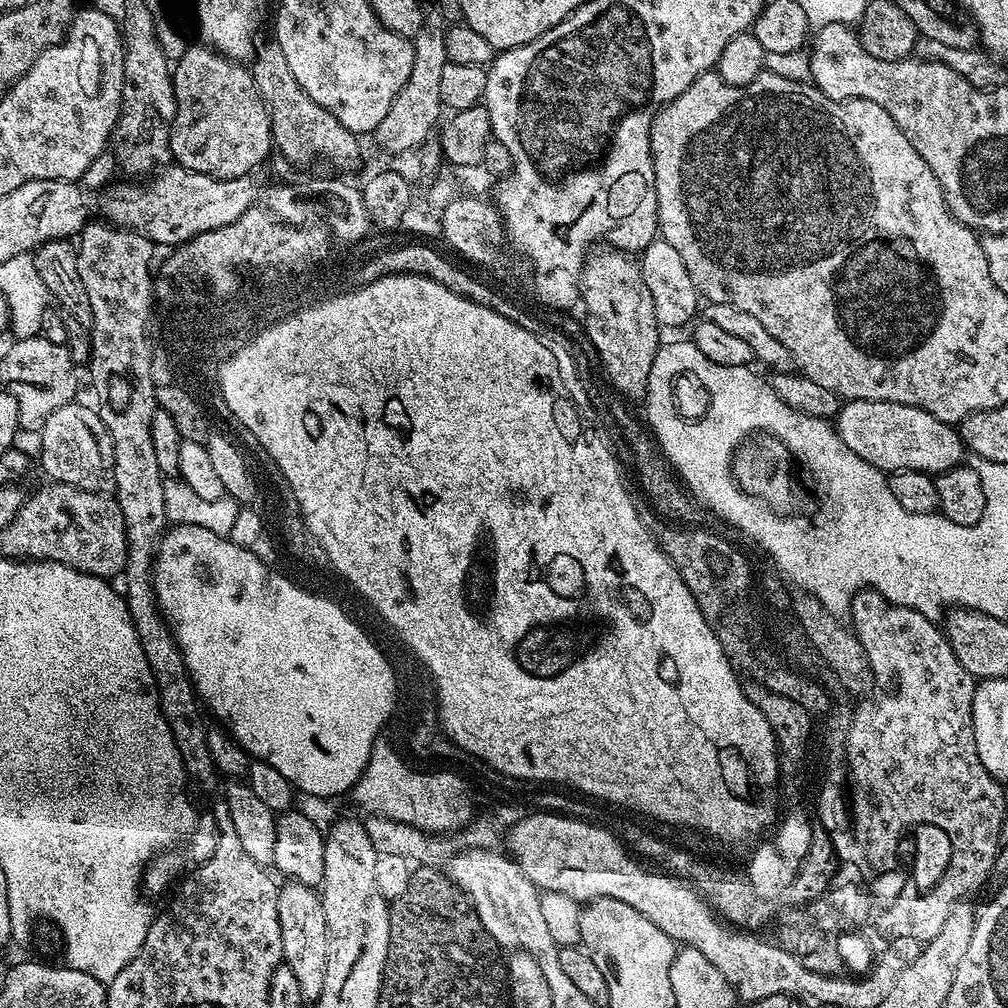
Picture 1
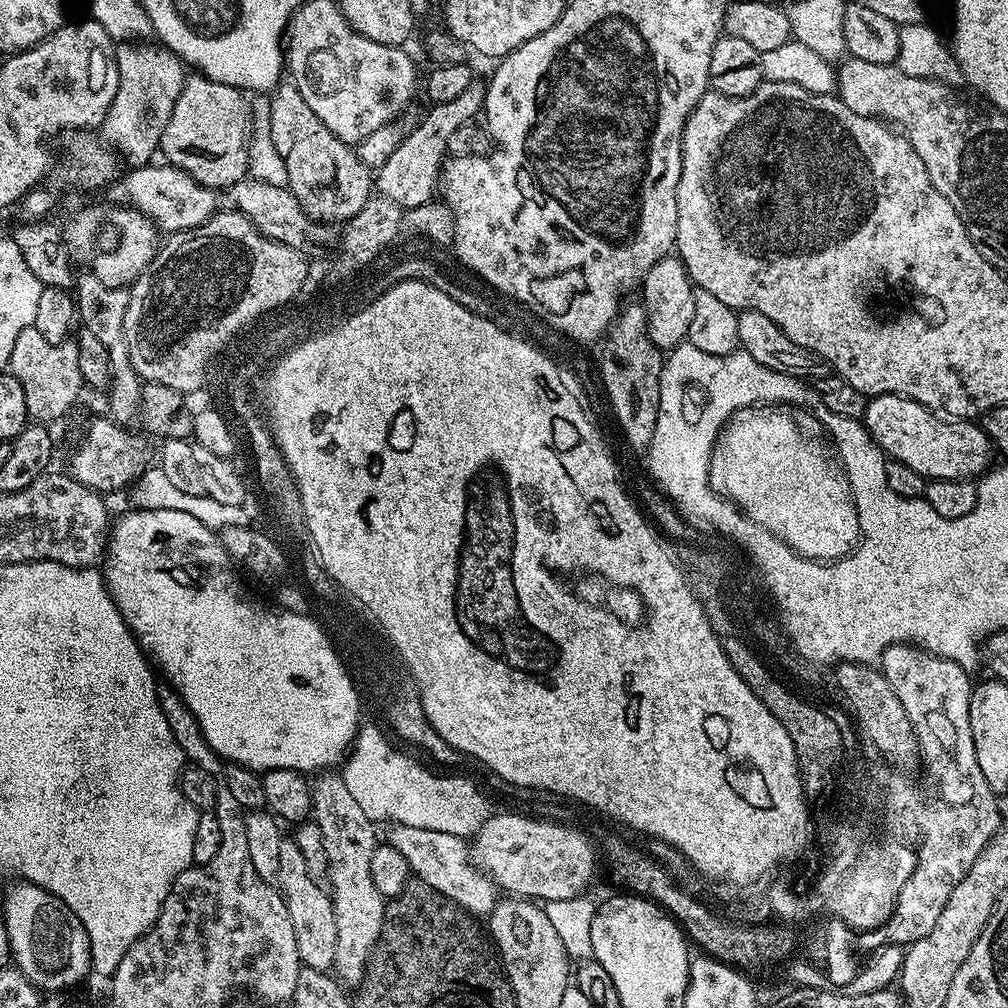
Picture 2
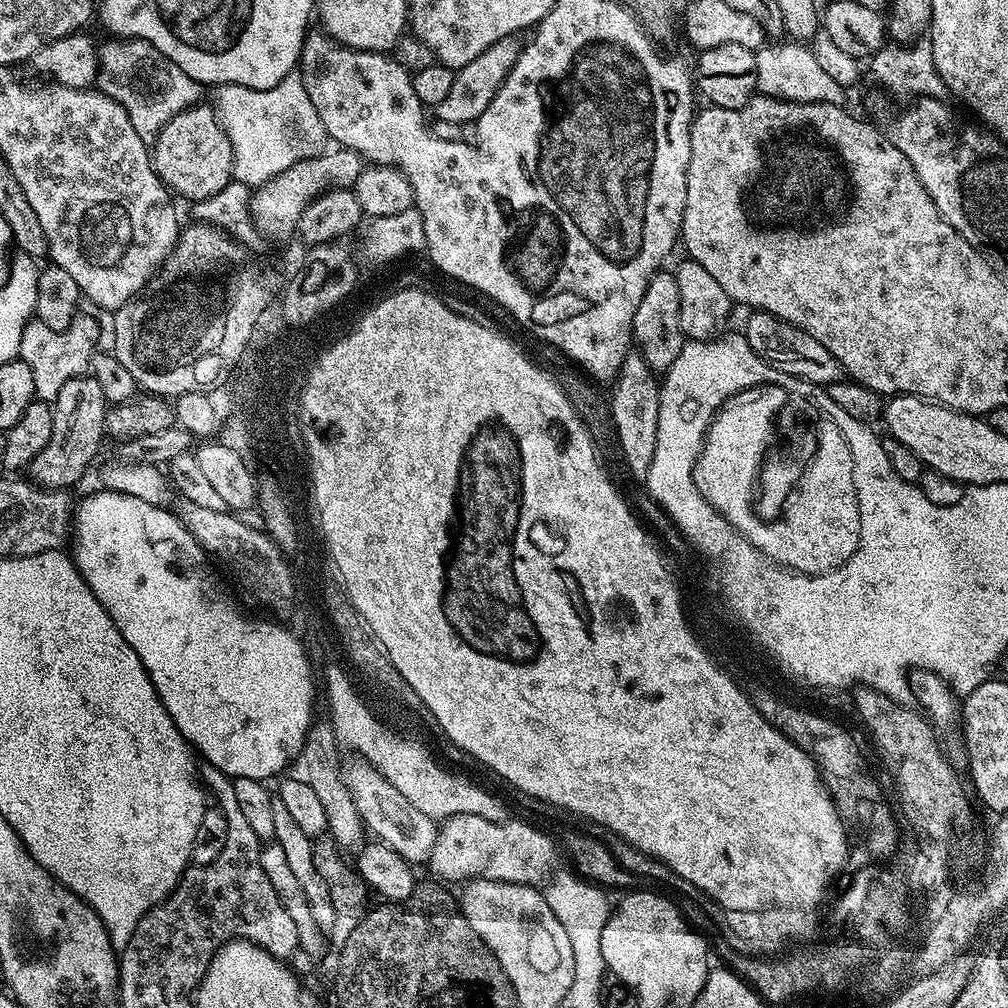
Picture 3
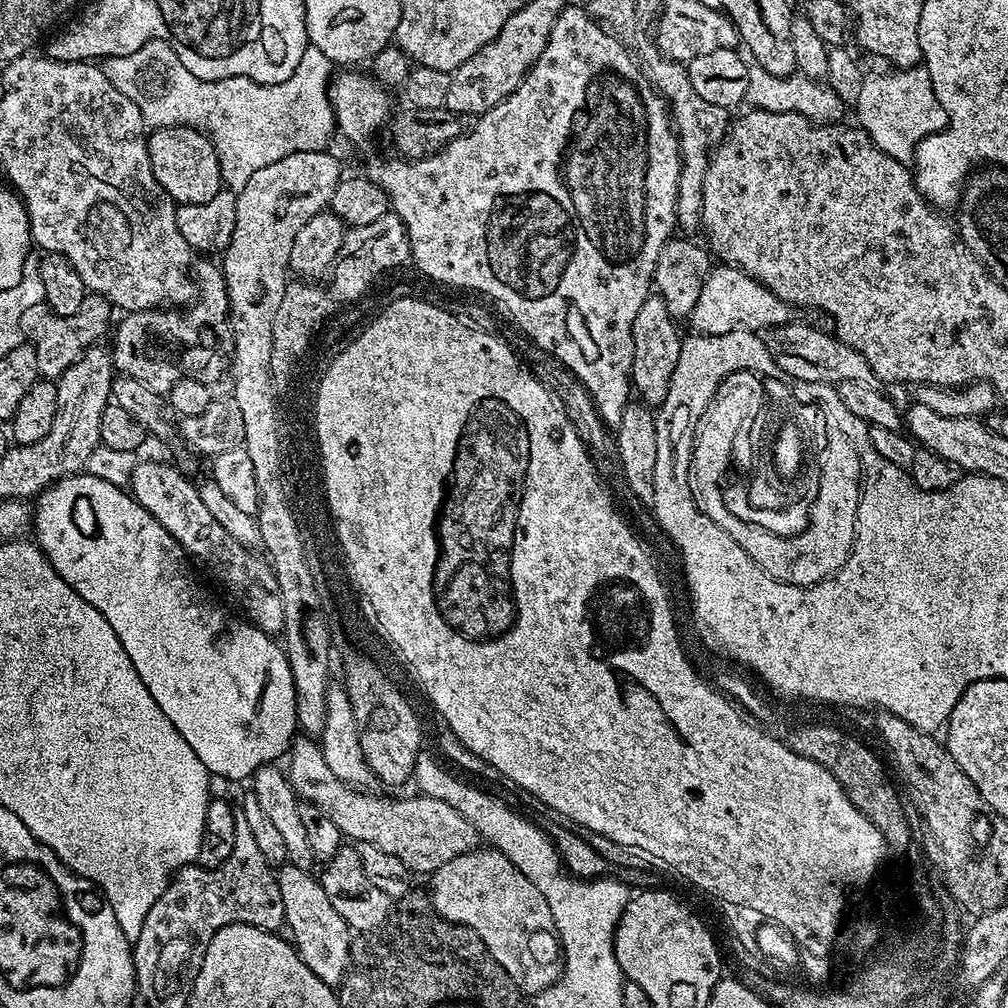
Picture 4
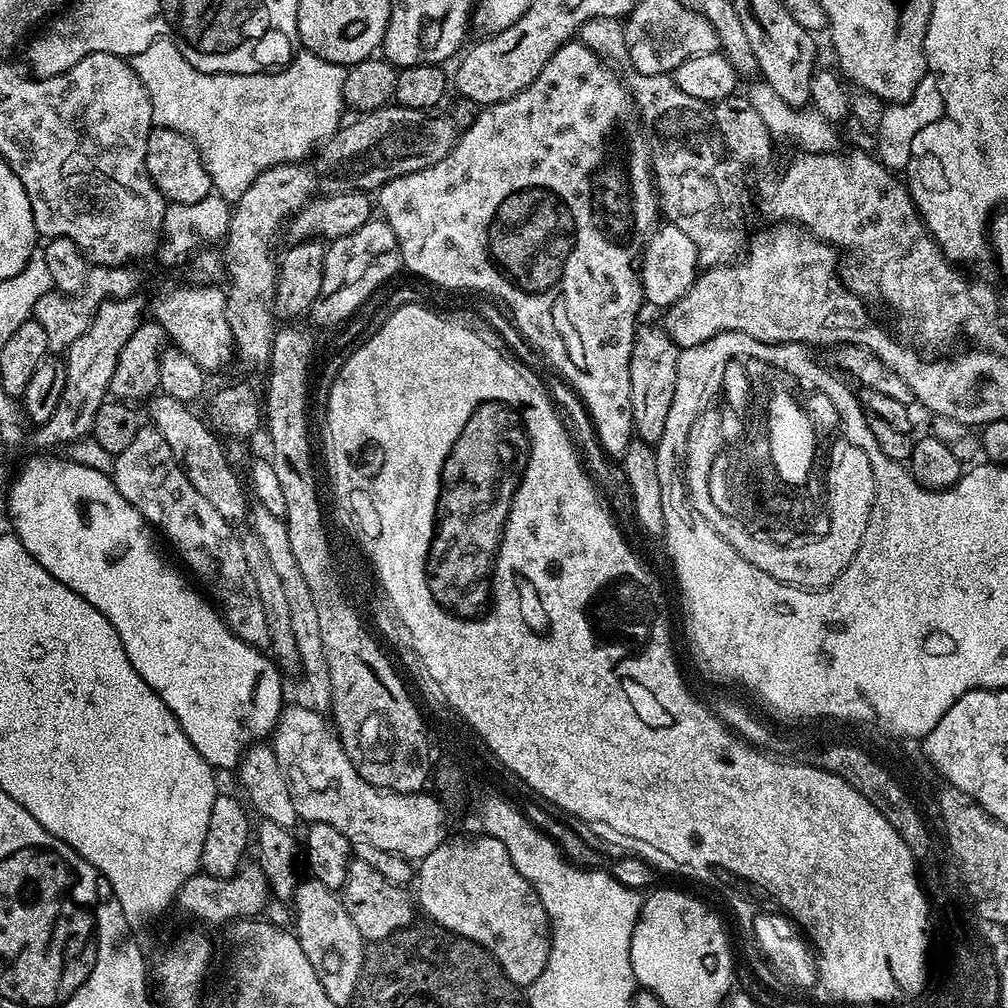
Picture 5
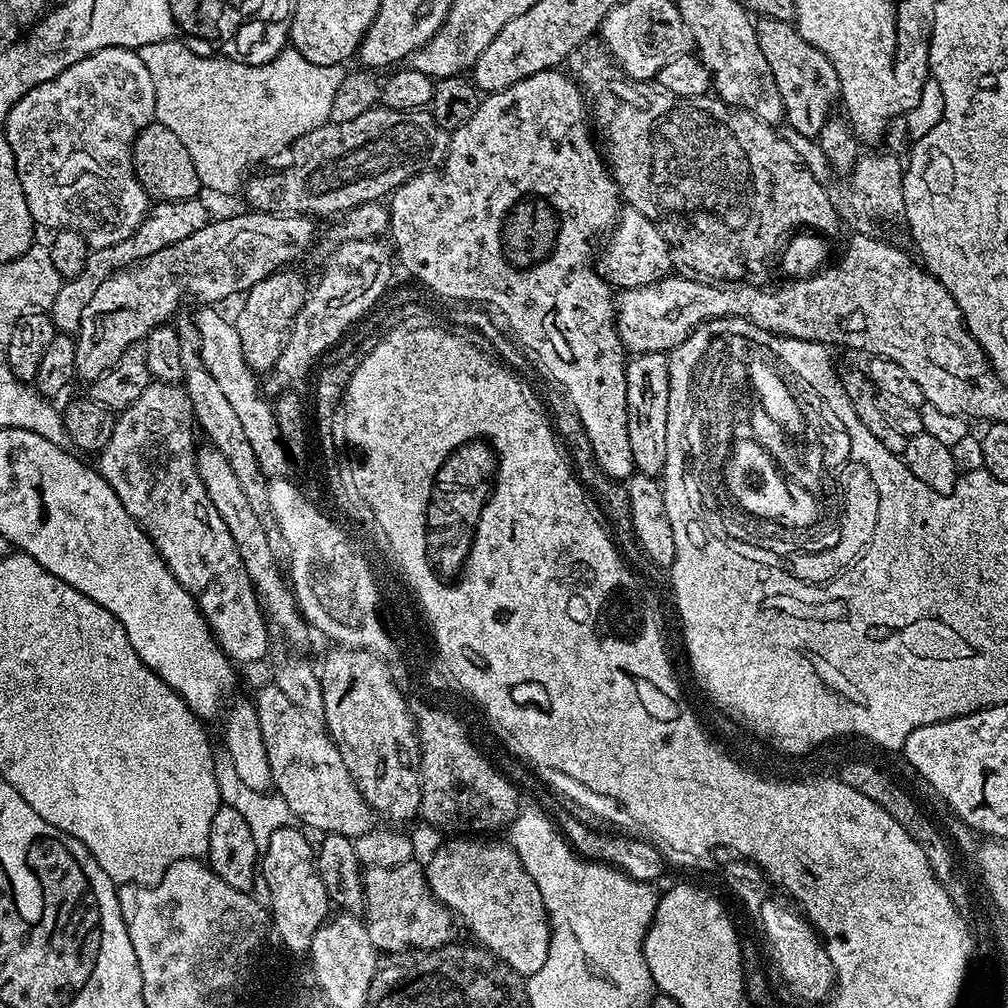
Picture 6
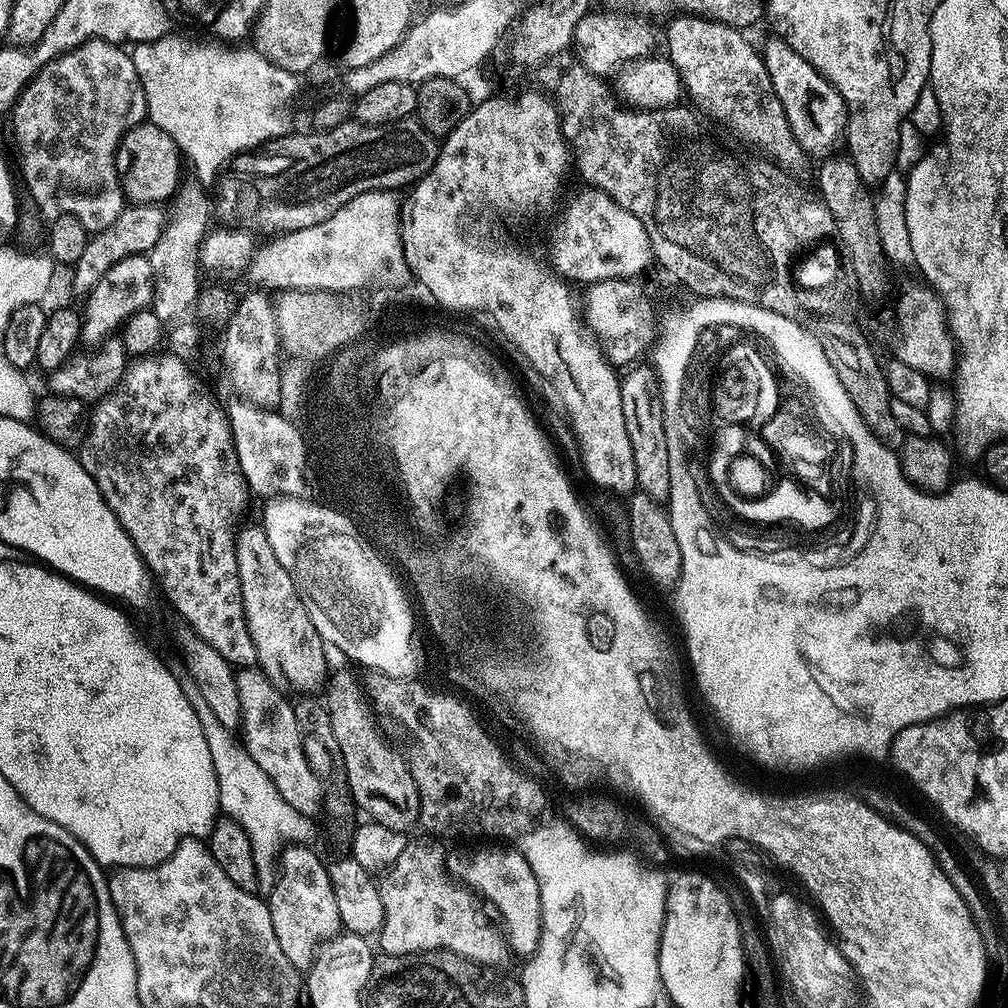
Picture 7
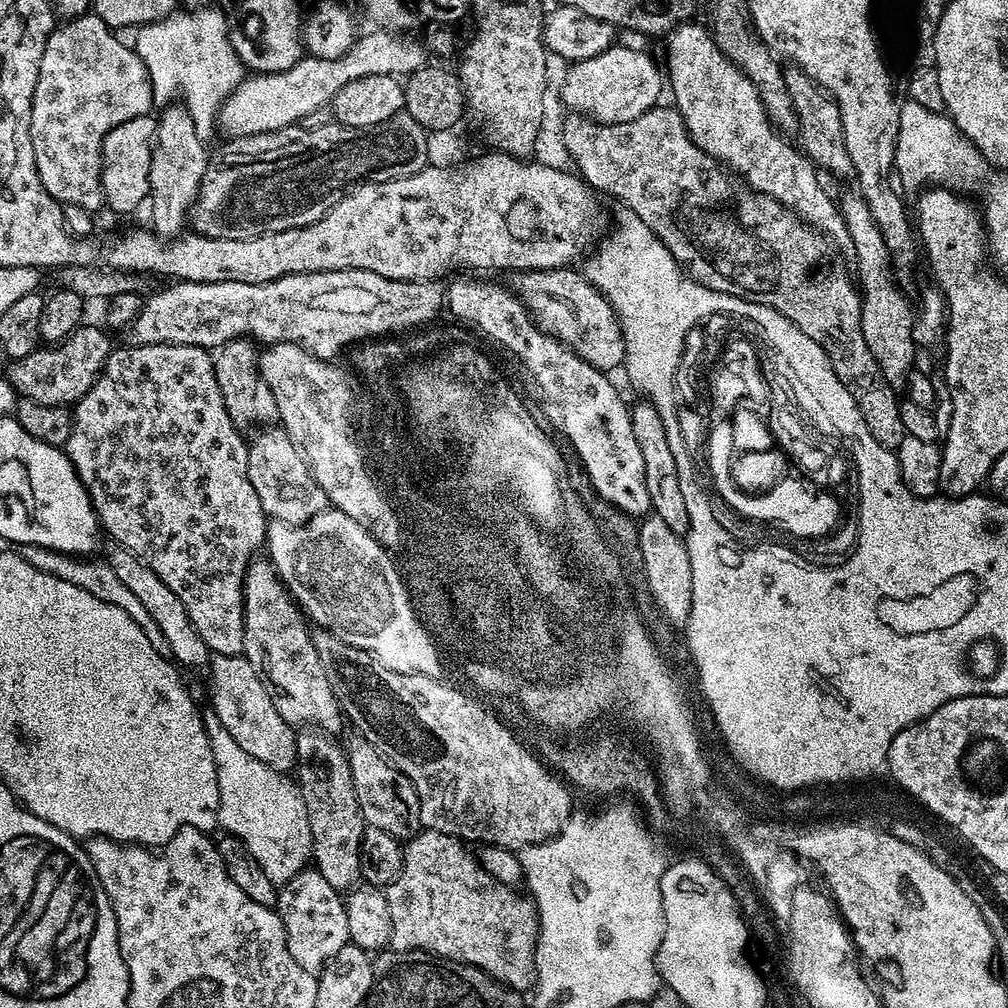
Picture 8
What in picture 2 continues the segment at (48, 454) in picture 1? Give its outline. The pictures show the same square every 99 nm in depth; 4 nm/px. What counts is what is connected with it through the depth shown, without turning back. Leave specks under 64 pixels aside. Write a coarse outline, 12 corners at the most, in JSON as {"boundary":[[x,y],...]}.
{"boundary":[[105,418],[85,430],[70,475],[101,494],[145,471],[143,442]]}

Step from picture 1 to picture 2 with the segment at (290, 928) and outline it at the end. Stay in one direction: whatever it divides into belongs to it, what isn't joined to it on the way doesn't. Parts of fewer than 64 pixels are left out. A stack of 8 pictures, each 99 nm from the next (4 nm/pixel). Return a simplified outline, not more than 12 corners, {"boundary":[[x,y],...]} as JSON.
{"boundary":[[295,839],[274,880],[301,965],[328,972],[338,942],[332,897]]}

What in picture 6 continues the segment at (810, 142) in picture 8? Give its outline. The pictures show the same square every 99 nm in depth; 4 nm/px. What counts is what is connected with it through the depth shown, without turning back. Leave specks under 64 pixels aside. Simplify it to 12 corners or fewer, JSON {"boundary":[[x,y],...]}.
{"boundary":[[755,21],[788,128],[816,138],[834,66],[791,23]]}

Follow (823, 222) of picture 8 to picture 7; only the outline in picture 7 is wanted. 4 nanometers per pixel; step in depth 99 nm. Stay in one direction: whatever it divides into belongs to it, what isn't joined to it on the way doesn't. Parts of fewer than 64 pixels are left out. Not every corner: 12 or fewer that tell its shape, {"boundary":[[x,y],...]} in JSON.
{"boundary":[[677,15],[666,59],[705,117],[802,171],[764,57],[728,24]]}

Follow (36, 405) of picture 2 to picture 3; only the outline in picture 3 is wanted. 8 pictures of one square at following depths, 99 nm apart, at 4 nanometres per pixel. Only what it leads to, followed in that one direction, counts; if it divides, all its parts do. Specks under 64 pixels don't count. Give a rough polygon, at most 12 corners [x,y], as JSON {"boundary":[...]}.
{"boundary":[[77,315],[68,329],[33,318],[19,359],[34,370],[35,399],[89,371],[100,324]]}

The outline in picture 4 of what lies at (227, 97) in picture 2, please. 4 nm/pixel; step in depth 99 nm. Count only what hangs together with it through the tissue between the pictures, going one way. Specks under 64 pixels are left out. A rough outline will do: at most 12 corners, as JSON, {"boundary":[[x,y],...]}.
{"boundary":[[197,128],[148,136],[154,178],[177,205],[222,191],[220,159]]}

